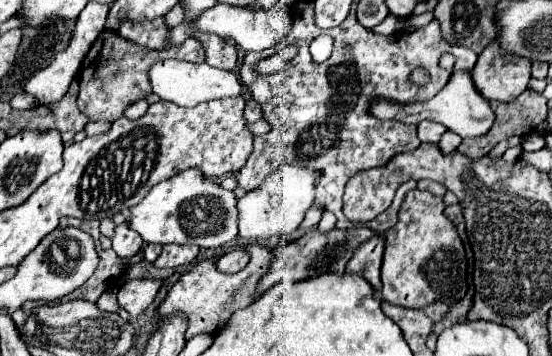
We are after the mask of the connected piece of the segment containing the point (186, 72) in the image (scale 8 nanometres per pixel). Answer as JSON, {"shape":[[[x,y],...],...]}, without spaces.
{"shape":[[[165,59],[167,63],[155,63],[151,67],[151,87],[153,93],[159,95],[163,101],[171,101],[179,107],[193,107],[203,101],[221,99],[221,97],[237,97],[241,95],[243,87],[231,71],[209,67],[207,63],[189,63],[177,59]]]}

